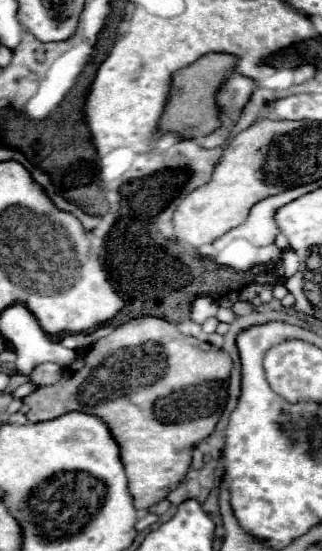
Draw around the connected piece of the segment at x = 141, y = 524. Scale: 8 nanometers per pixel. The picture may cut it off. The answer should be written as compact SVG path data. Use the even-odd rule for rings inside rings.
M145 511L145 513L137 519L135 529L137 529L137 531L143 531L143 529L151 527L153 523L157 523L157 521L159 521L159 515L157 515L157 513L153 513L153 511Z

